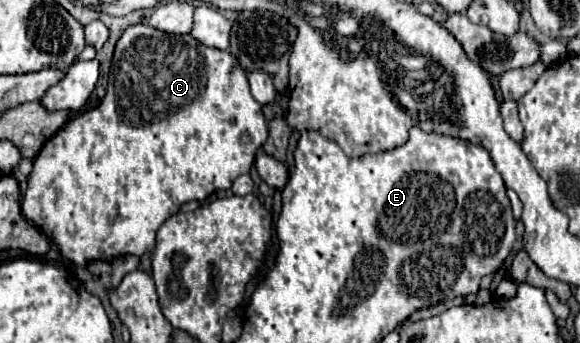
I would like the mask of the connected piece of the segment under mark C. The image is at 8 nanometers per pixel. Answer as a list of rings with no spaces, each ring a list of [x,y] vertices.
[[[132,25],[122,33],[122,37],[116,43],[116,51],[114,51],[110,75],[108,75],[106,97],[102,99],[100,107],[84,115],[80,113],[72,117],[70,123],[66,123],[66,127],[62,127],[62,131],[58,131],[58,135],[54,135],[54,139],[50,139],[42,147],[40,155],[36,157],[34,171],[28,177],[28,191],[24,193],[24,199],[22,199],[22,213],[44,235],[48,235],[60,247],[62,255],[68,257],[76,267],[84,267],[86,263],[96,259],[112,259],[118,255],[142,255],[154,249],[158,227],[168,217],[178,213],[184,203],[192,199],[204,201],[214,191],[230,189],[232,181],[238,175],[248,173],[254,163],[254,155],[264,145],[266,137],[268,137],[268,129],[266,129],[266,119],[262,115],[262,105],[252,97],[246,73],[230,51],[204,47],[192,35],[172,35],[172,33],[158,31],[150,25]]]

